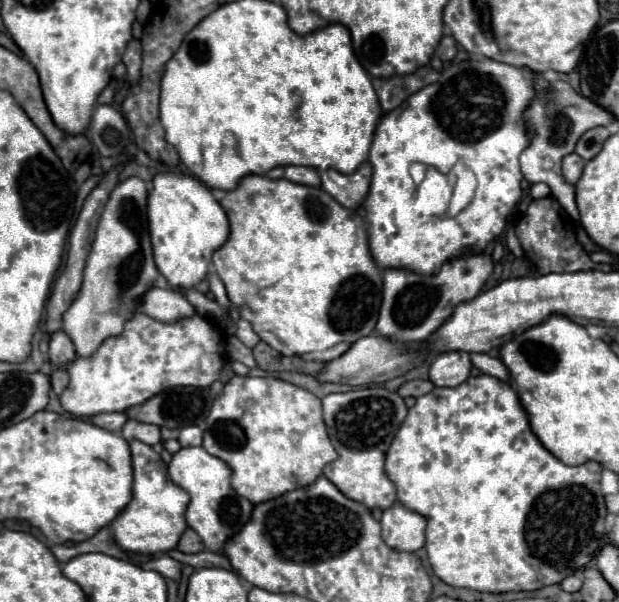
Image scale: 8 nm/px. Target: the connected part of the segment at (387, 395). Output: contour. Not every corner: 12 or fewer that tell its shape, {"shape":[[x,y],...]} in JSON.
{"shape":[[397,393],[327,395],[339,459],[323,475],[369,509],[397,501],[385,453],[407,415]]}

